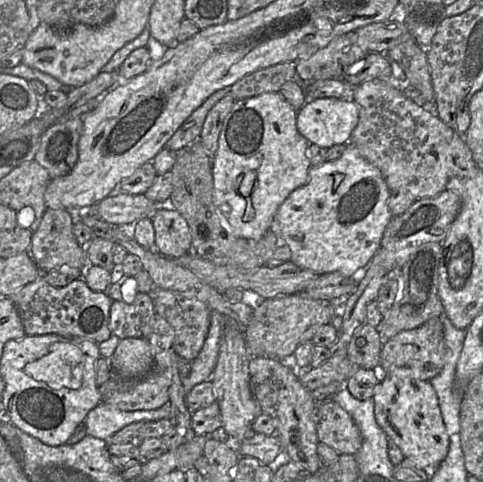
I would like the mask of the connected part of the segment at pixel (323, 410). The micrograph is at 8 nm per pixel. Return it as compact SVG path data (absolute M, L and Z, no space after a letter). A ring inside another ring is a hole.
M333 400L317 403L316 429L319 443L330 446L340 455L356 455L362 447L363 439L358 425L345 409Z

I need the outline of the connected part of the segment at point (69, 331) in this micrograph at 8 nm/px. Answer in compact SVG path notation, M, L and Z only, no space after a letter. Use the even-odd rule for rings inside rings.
M41 276L8 297L18 311L26 335L53 333L65 338L80 338L97 344L112 335L109 329L109 315L113 300L106 291L92 291L83 278L77 278L64 287L53 287Z

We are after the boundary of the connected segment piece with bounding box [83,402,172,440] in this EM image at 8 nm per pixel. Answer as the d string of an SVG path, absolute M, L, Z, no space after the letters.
M100 402L89 411L83 423L87 435L107 440L132 423L171 418L172 409L169 403L155 410L121 411L112 405Z

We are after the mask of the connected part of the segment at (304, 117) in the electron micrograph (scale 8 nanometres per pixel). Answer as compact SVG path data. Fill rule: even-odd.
M319 98L298 111L298 132L309 144L329 149L347 144L358 122L358 107L351 98Z

